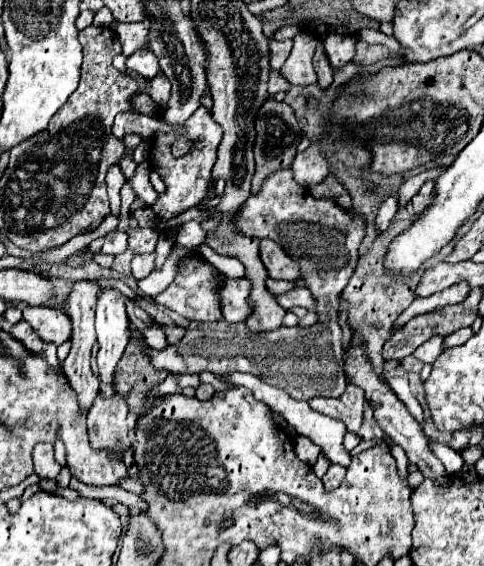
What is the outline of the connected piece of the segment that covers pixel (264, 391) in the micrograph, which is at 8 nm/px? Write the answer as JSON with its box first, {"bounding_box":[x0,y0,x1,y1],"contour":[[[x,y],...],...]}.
{"bounding_box":[223,375,351,467],"contour":[[[225,375],[223,379],[225,383],[235,383],[235,385],[243,385],[247,389],[251,389],[251,393],[255,395],[255,399],[263,401],[265,405],[269,405],[275,413],[283,415],[285,421],[289,423],[289,427],[295,431],[297,437],[307,437],[309,441],[313,441],[321,453],[331,461],[331,463],[337,463],[341,467],[347,467],[351,463],[351,455],[343,449],[343,435],[345,435],[345,425],[337,419],[331,419],[331,417],[325,417],[321,413],[315,413],[307,401],[297,401],[297,399],[291,399],[283,389],[277,389],[277,387],[271,387],[267,383],[263,383],[261,379],[255,379],[255,375]]]}

